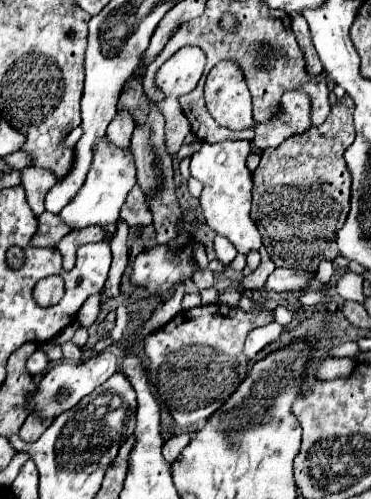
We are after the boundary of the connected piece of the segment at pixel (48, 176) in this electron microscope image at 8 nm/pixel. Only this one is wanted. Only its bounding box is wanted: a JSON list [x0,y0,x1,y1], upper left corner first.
[21,167,57,213]

